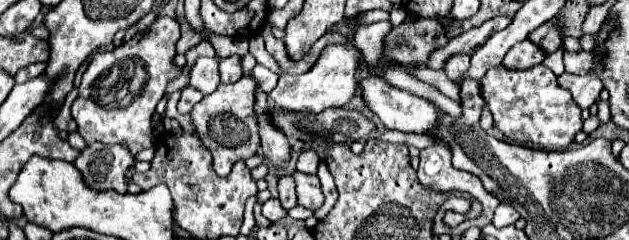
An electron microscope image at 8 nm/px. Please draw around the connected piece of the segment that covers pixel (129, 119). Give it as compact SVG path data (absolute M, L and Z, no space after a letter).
M158 16L150 28L136 34L132 42L110 52L96 54L78 86L80 94L72 102L72 118L78 124L80 136L92 144L122 144L138 154L154 146L152 114L162 100L166 84L180 76L182 70L172 70L172 54L180 38L180 24L174 18Z

